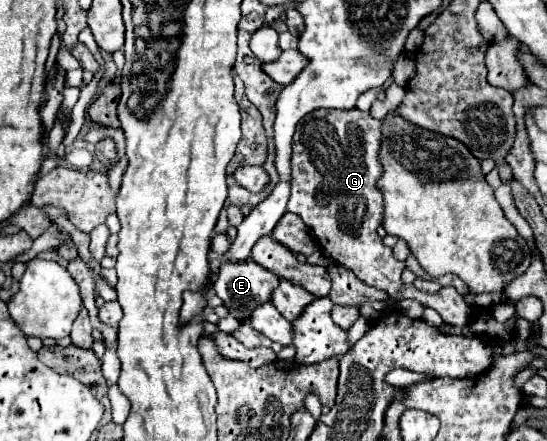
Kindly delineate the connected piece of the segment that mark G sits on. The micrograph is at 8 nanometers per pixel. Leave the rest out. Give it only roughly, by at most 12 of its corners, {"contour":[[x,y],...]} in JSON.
{"contour":[[382,121],[296,125],[288,211],[366,285],[470,323],[454,287],[404,287],[382,243]]}

